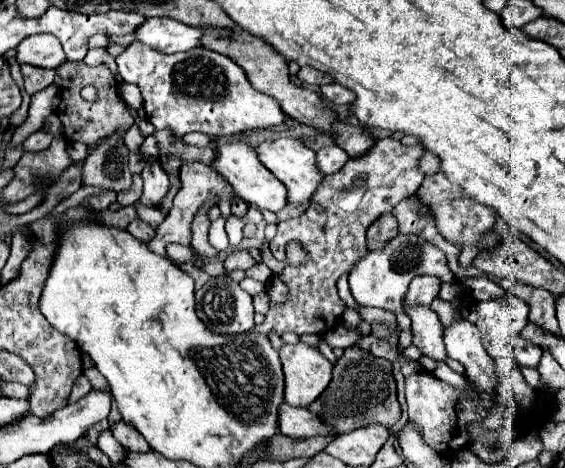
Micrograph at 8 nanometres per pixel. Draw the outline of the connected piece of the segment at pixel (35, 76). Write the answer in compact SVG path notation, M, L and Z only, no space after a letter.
M21 64L21 74L25 80L27 94L35 94L35 92L45 90L47 86L53 84L53 78L55 78L55 70L43 70L43 68L35 68L29 64Z

